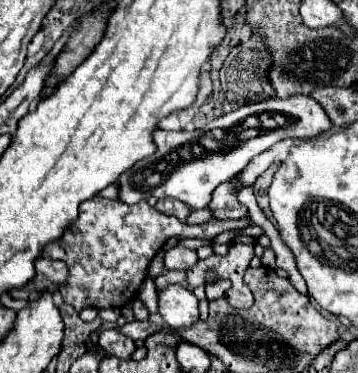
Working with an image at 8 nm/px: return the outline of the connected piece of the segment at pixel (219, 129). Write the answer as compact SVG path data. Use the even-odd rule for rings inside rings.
M296 95L290 99L268 99L262 103L252 103L252 105L244 105L228 115L222 115L214 121L210 121L204 129L196 129L196 131L162 131L158 129L154 133L154 143L156 143L156 153L138 161L132 169L128 169L126 173L122 173L122 177L118 179L120 185L120 201L132 205L138 203L142 199L148 197L156 197L156 199L164 199L164 197L172 197L172 199L180 199L184 201L190 209L206 209L212 201L212 193L214 189L222 183L232 179L236 173L240 173L256 155L264 153L266 149L270 149L274 143L286 139L286 137L316 137L324 131L328 131L332 127L332 121L328 117L328 113L324 113L324 107L314 99L314 97L306 97L306 95Z

